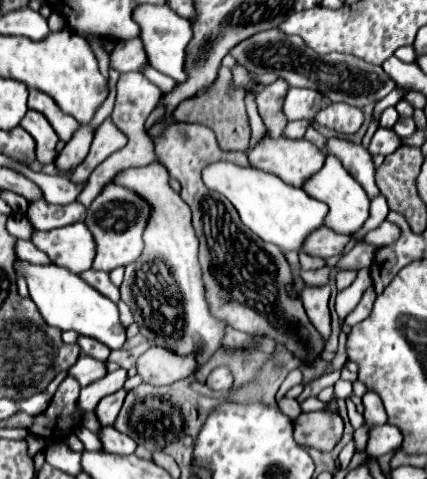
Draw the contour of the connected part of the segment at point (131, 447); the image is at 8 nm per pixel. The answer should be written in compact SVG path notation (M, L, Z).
M102 428L100 440L104 444L104 450L116 456L130 456L136 450L136 442L126 434L120 434L116 428Z

